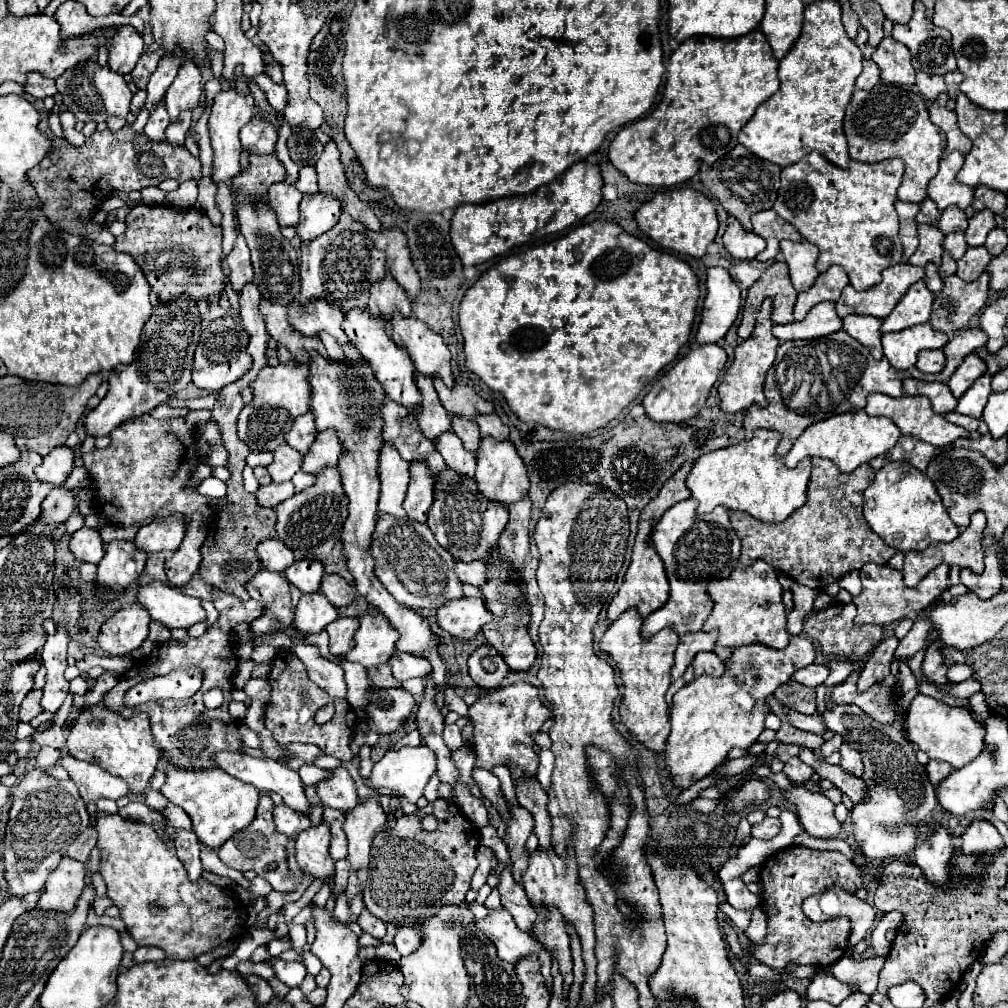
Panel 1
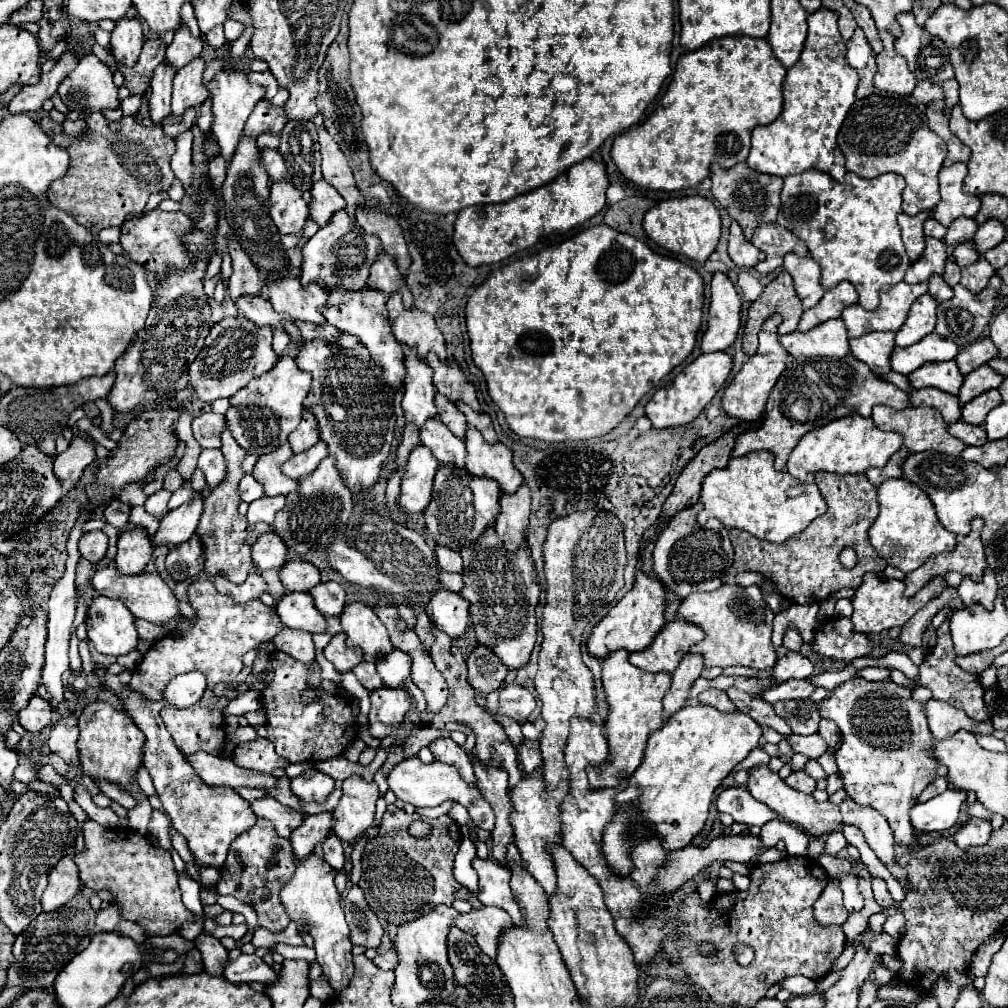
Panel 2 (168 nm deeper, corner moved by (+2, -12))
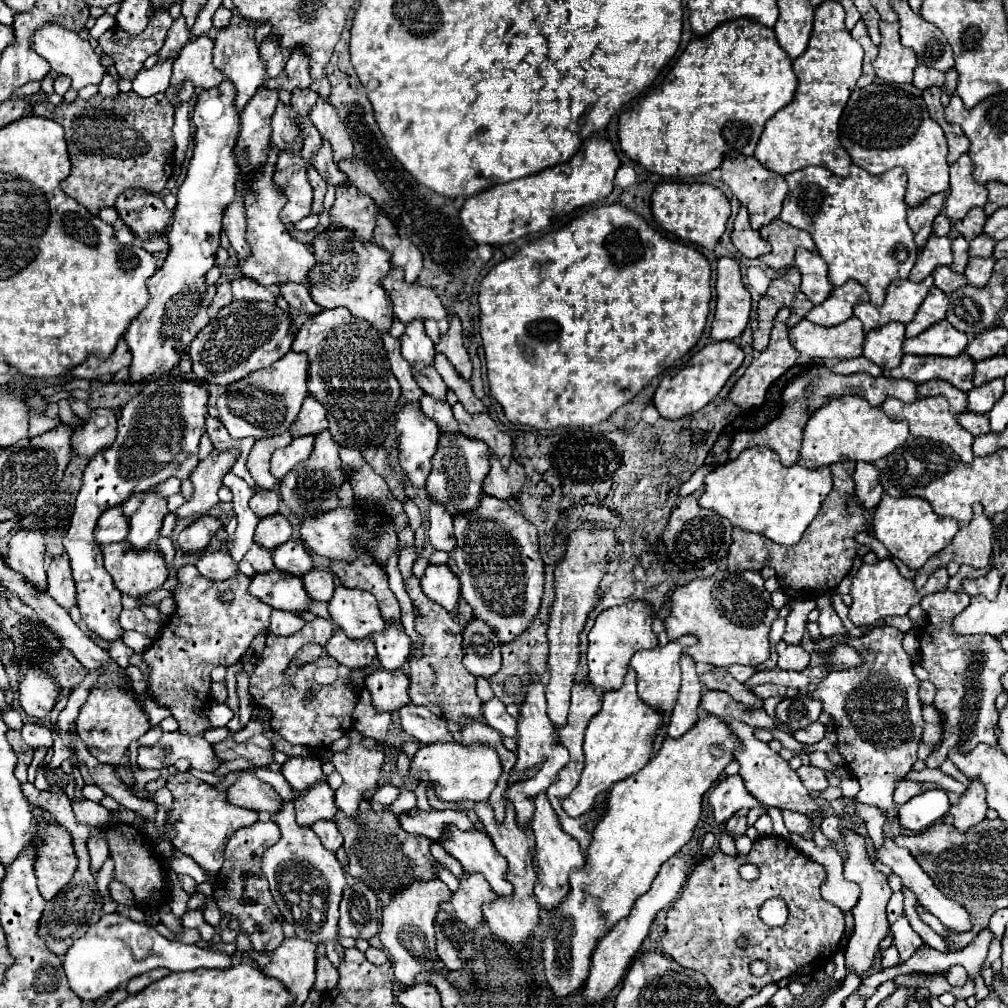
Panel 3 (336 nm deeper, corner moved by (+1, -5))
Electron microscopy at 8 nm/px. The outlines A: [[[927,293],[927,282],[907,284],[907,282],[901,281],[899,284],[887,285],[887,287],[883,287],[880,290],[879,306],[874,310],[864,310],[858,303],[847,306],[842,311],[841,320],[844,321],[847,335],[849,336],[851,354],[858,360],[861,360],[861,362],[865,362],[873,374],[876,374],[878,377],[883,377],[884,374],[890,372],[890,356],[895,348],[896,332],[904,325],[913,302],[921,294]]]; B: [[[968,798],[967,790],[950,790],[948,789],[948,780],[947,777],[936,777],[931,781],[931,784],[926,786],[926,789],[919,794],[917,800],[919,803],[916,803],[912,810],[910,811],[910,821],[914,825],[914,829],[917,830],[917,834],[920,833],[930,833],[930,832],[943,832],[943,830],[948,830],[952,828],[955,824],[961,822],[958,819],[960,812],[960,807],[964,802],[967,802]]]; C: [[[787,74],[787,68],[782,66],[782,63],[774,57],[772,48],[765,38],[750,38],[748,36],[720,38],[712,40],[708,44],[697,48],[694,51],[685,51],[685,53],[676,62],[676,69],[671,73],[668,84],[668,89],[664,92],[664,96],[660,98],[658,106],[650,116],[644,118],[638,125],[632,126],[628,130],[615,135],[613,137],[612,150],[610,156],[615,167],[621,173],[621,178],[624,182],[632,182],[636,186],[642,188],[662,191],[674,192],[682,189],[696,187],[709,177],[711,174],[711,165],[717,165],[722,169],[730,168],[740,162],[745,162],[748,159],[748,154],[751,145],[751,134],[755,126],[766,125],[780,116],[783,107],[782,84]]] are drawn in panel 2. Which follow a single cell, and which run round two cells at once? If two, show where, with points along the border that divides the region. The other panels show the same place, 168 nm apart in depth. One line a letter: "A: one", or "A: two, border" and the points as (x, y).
A: two, border (895, 332), (891, 330), (874, 330), (849, 339)
B: two, border (947, 789), (925, 801), (919, 802)
C: one

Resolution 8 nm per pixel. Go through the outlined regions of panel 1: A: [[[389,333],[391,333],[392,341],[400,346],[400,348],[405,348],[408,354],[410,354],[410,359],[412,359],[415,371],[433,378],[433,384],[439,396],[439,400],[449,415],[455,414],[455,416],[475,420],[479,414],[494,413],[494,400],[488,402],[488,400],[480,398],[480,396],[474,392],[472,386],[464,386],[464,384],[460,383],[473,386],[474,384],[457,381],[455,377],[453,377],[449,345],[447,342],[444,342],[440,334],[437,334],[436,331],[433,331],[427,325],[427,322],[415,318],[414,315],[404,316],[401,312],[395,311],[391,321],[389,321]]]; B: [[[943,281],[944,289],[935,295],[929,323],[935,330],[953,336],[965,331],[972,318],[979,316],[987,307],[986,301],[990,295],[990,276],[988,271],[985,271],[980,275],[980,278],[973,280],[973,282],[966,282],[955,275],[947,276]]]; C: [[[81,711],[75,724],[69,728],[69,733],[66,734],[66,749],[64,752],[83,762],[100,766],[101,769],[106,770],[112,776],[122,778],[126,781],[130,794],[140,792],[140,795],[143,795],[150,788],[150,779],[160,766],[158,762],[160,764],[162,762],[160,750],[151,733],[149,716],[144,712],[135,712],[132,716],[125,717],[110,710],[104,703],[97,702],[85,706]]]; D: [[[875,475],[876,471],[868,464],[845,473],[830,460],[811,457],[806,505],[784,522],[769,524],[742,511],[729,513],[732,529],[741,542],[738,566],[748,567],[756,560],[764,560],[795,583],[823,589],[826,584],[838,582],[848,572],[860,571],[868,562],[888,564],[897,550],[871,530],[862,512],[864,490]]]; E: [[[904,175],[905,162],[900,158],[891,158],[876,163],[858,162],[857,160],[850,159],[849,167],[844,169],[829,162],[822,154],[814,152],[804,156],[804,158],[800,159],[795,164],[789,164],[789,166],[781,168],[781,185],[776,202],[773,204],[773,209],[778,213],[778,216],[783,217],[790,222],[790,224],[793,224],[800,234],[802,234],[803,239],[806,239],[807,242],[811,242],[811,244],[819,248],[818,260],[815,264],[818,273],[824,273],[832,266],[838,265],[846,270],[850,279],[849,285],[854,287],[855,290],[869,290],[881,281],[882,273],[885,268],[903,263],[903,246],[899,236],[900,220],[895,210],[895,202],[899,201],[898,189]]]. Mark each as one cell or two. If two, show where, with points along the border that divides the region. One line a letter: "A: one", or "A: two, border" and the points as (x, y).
A: two, border (433, 378), (437, 376), (449, 388), (457, 381)
B: one
C: one
D: one
E: one

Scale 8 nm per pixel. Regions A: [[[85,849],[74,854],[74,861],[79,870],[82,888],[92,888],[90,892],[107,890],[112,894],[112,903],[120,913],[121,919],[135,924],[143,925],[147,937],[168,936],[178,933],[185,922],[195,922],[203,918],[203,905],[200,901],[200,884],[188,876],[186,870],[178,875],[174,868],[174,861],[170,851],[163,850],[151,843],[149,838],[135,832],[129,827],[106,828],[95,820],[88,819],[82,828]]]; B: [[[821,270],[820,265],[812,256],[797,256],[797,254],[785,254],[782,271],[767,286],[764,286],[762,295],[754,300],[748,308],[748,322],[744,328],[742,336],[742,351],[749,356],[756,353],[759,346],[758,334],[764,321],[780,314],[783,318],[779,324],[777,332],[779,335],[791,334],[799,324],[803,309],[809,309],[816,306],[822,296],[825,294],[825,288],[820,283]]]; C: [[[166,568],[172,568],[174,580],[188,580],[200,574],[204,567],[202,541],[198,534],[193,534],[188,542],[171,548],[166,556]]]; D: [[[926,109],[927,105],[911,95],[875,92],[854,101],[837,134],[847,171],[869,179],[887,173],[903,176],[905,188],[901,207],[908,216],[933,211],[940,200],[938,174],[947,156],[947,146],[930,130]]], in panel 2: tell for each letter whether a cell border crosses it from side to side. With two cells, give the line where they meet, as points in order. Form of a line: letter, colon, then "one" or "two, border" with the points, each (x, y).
A: two, border (179, 875), (177, 883), (181, 900), (193, 913), (195, 919)
B: two, border (782, 269), (791, 277), (793, 288), (803, 308)
C: one
D: one

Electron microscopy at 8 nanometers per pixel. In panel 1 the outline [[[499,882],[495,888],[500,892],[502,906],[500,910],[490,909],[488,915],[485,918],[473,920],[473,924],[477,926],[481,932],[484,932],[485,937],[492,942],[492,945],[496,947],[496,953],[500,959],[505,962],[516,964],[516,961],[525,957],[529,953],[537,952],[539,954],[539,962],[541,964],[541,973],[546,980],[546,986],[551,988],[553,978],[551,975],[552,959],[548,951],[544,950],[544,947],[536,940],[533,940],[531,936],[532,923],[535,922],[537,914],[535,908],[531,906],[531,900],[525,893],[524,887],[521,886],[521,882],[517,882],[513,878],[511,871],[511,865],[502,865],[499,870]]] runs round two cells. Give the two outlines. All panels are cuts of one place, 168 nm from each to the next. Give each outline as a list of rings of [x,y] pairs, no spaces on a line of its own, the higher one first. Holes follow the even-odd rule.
[[[502,865],[499,870],[499,882],[495,888],[500,892],[502,906],[512,914],[516,926],[520,930],[531,933],[532,923],[535,922],[537,914],[535,908],[531,906],[531,900],[525,893],[521,882],[513,878],[511,865]]]
[[[506,908],[500,910],[490,909],[485,918],[473,920],[485,937],[496,947],[496,953],[505,962],[516,964],[516,961],[529,953],[537,952],[541,964],[541,973],[546,980],[546,986],[551,988],[553,978],[551,975],[552,959],[548,951],[536,940],[531,933],[520,930]]]

